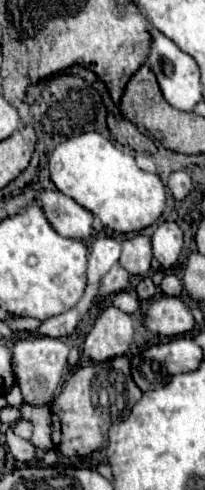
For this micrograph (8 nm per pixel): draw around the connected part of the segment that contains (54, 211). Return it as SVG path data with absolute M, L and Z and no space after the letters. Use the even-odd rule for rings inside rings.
M40 190L36 200L40 202L50 226L60 236L84 240L92 234L94 216L72 198L64 196L58 190Z

